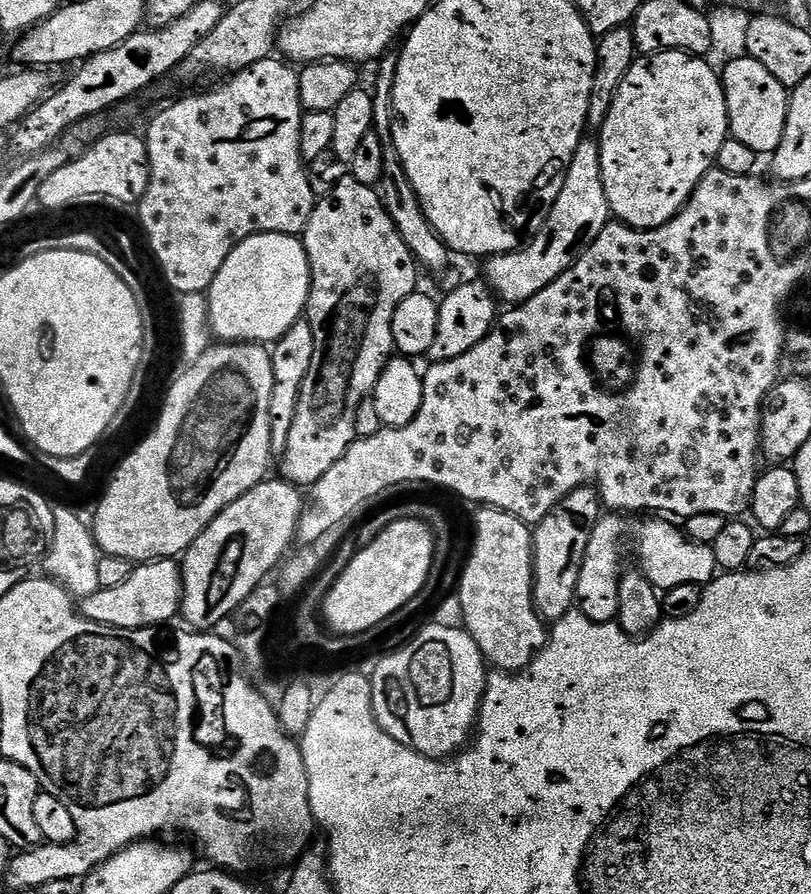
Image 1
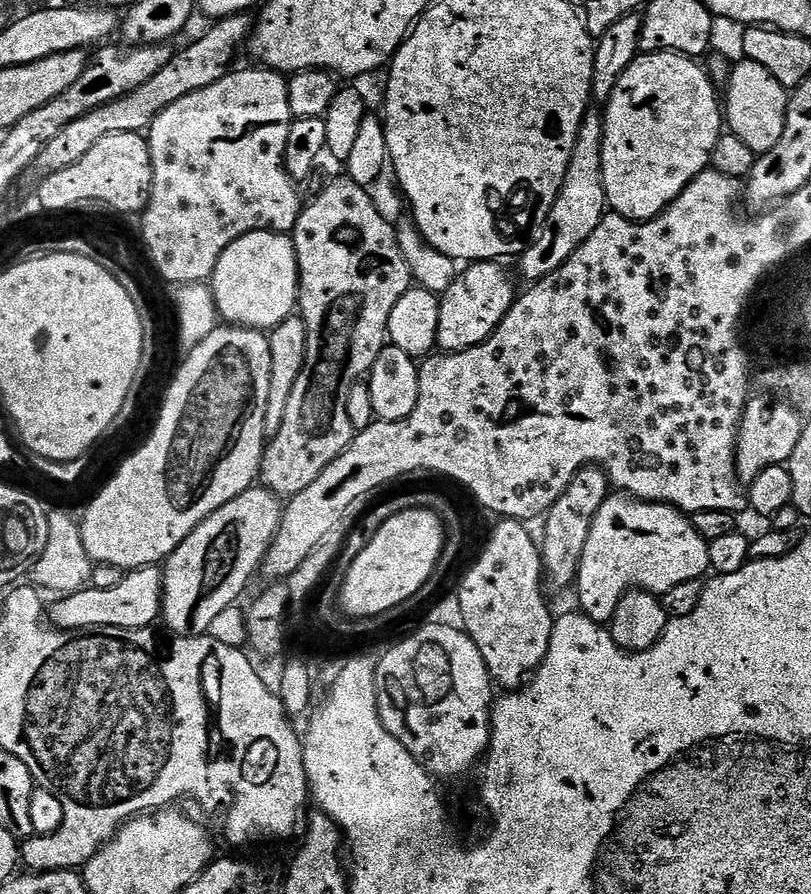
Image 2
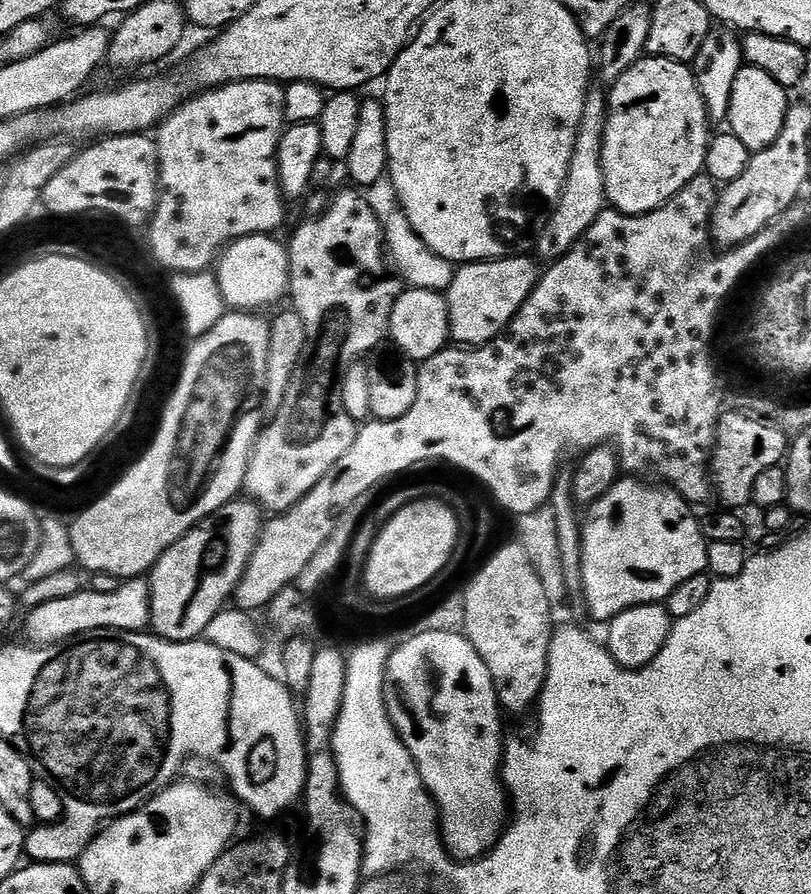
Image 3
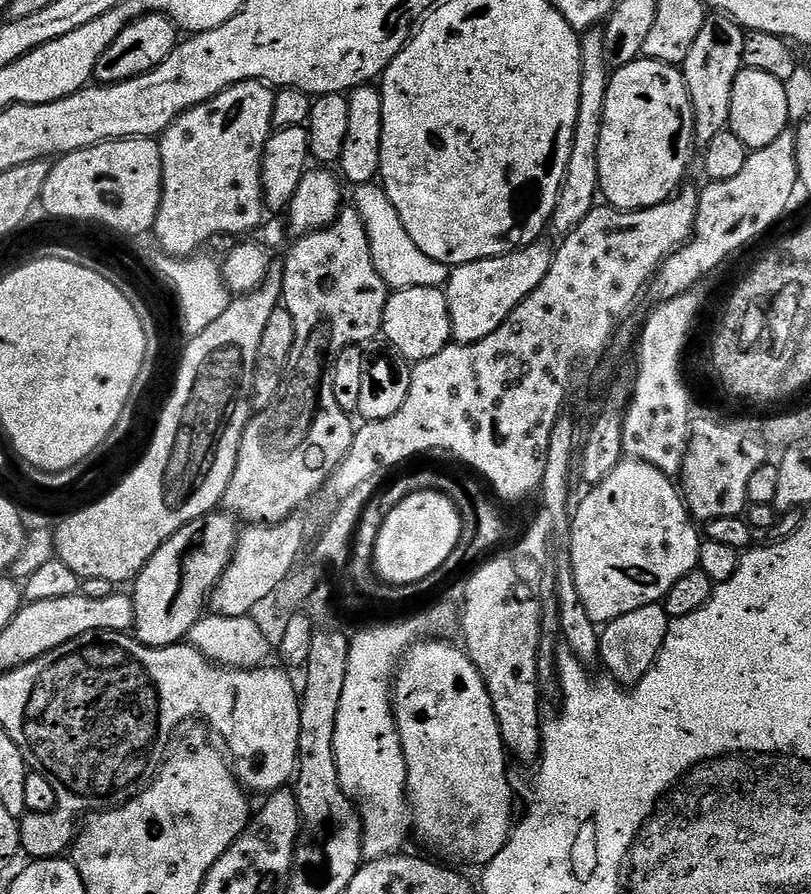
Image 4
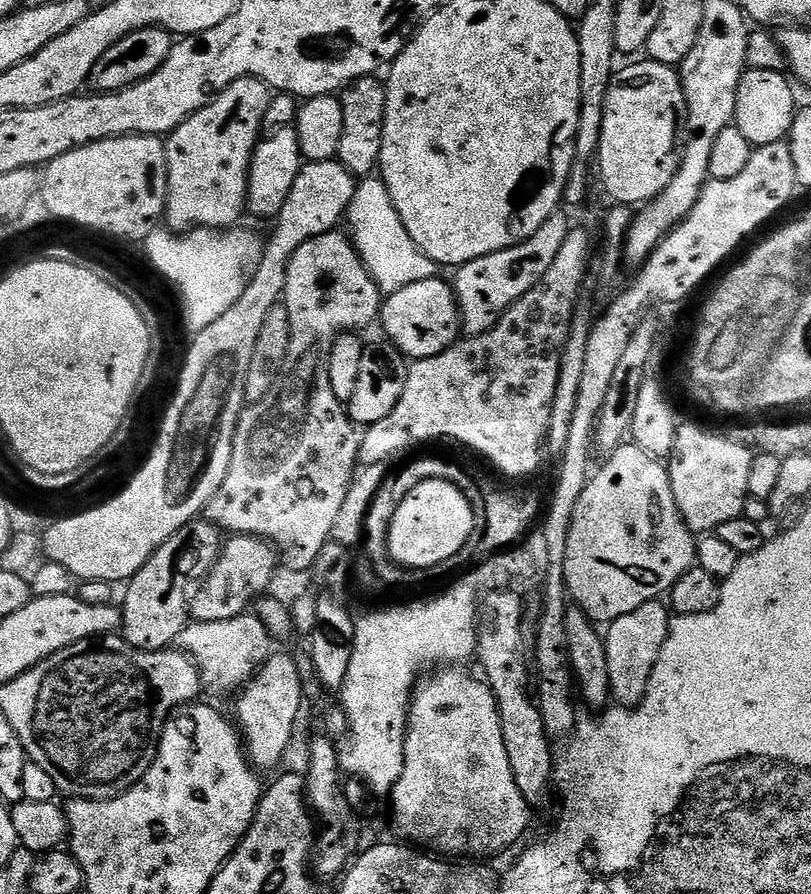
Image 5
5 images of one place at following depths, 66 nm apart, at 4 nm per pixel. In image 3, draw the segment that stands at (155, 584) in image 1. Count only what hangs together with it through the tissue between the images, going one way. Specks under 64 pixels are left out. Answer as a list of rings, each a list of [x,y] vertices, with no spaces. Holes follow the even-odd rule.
[[[144,578],[125,580],[118,590],[114,590],[114,594],[98,594],[91,590],[81,590],[72,597],[38,605],[27,615],[29,636],[27,639],[36,646],[58,644],[80,636],[84,632],[107,628],[119,632],[142,632],[150,624],[148,580]]]

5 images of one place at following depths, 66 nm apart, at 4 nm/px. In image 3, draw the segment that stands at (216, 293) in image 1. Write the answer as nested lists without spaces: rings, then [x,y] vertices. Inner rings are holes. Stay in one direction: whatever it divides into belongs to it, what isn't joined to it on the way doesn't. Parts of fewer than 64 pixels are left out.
[[[272,234],[244,236],[223,249],[214,275],[229,309],[241,312],[268,310],[264,308],[285,299],[288,290],[288,249],[283,243],[279,244],[276,238]]]

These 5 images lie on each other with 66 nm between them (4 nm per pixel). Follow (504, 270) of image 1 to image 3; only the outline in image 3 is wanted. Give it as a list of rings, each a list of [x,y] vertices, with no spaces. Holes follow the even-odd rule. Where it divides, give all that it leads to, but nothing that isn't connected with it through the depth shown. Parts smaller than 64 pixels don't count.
[[[589,91],[584,99],[582,122],[578,126],[578,134],[574,142],[574,154],[570,158],[570,166],[566,170],[566,182],[560,191],[560,197],[548,215],[548,225],[540,231],[534,245],[534,252],[541,261],[555,262],[566,255],[590,230],[592,223],[600,212],[605,211],[604,171],[602,170],[602,146],[604,145],[604,127],[608,121],[608,101],[605,93]]]

